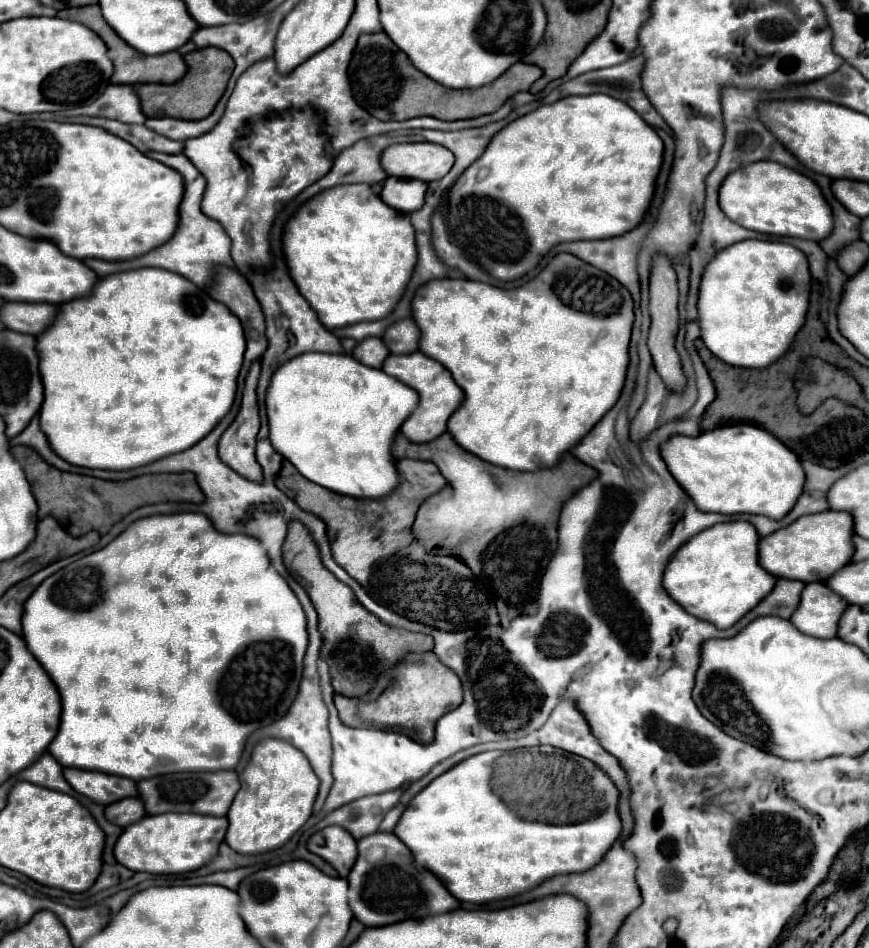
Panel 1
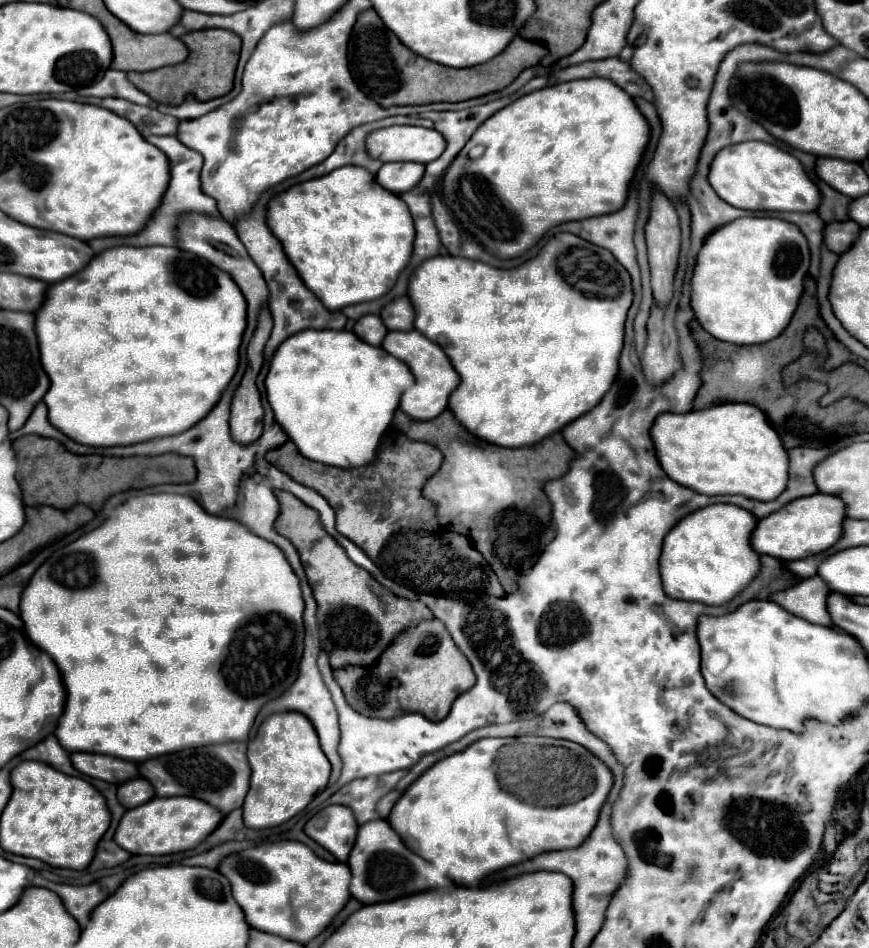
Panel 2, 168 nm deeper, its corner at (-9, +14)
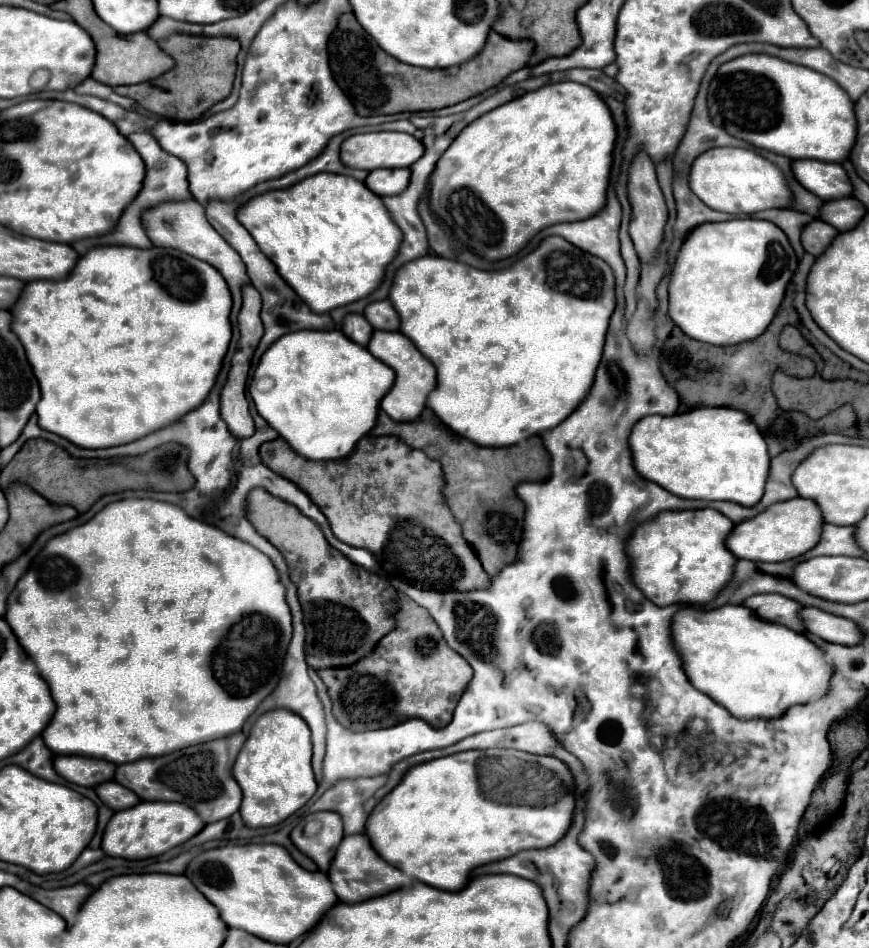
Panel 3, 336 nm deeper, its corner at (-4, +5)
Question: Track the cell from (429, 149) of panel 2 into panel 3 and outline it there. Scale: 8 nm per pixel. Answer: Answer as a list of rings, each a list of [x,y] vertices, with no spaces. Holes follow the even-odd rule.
[[[356,133],[342,143],[340,159],[352,169],[400,169],[412,167],[424,155],[424,145],[406,133]]]

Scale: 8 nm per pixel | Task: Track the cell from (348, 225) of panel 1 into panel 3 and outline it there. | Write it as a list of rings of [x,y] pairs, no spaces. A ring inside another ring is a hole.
[[[318,173],[288,189],[258,195],[240,207],[238,221],[248,229],[262,253],[274,261],[282,279],[302,297],[302,301],[306,301],[306,305],[310,305],[310,309],[314,309],[314,313],[328,313],[374,293],[402,243],[402,231],[394,225],[382,199],[370,193],[370,189],[354,177],[334,173]]]

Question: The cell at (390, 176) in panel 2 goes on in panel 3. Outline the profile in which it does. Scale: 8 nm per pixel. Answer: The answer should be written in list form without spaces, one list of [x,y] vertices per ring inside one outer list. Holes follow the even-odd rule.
[[[378,169],[366,177],[366,187],[380,195],[398,195],[410,183],[410,169]]]

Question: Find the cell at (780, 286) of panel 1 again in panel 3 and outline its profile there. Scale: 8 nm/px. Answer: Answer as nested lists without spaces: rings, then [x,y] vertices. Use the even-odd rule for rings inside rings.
[[[732,219],[724,223],[702,225],[686,237],[670,279],[670,317],[692,339],[710,345],[738,345],[760,337],[776,317],[786,287],[796,271],[796,253],[784,235],[770,221]]]

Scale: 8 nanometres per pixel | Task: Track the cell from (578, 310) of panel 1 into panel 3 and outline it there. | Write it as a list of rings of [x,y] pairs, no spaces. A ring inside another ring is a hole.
[[[546,237],[538,245],[538,249],[524,255],[514,265],[510,265],[508,269],[502,269],[502,271],[480,271],[480,269],[474,269],[470,265],[442,259],[436,255],[420,257],[418,261],[410,261],[410,265],[404,265],[396,273],[390,295],[392,295],[394,309],[402,317],[402,333],[408,335],[408,339],[418,347],[418,351],[426,359],[430,359],[438,371],[438,387],[434,393],[430,393],[428,407],[460,437],[466,437],[482,447],[510,447],[510,445],[522,443],[532,435],[538,435],[546,429],[560,425],[570,413],[574,413],[574,407],[586,399],[590,383],[594,381],[594,373],[596,373],[598,361],[602,357],[610,317],[616,309],[614,273],[608,267],[608,263],[604,263],[602,259],[598,259],[590,253],[580,251],[578,247],[570,245],[562,237]]]

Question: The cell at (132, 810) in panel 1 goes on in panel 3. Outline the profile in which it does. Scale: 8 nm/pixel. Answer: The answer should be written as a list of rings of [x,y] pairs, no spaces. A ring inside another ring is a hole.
[[[110,781],[106,785],[96,787],[96,793],[104,801],[104,805],[108,805],[114,811],[118,811],[118,809],[120,811],[122,809],[130,809],[130,807],[134,807],[134,805],[140,803],[140,797],[136,797],[134,791],[126,789],[124,785],[120,785],[116,781]]]

